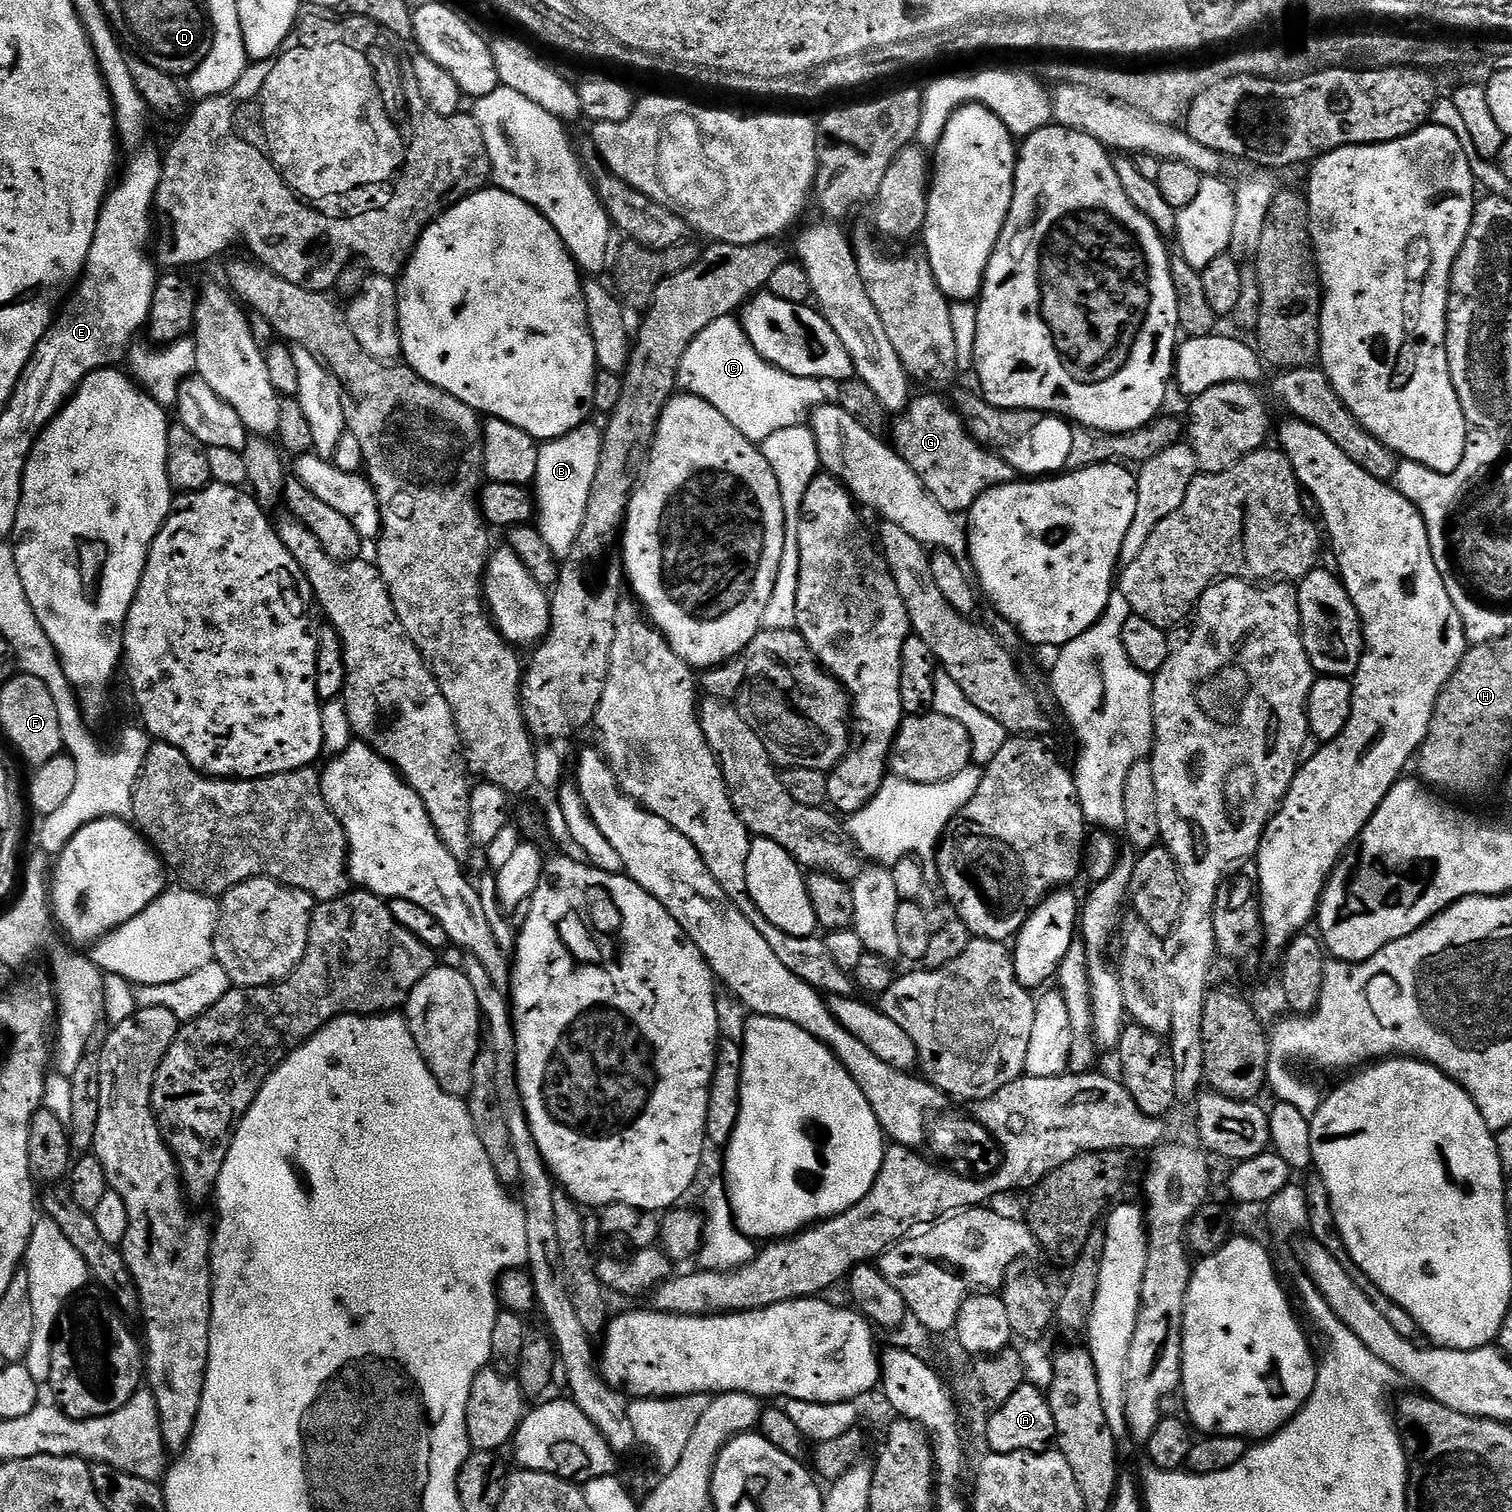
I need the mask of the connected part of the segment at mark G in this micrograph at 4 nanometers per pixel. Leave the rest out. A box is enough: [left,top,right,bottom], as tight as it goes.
[890,396,1014,514]

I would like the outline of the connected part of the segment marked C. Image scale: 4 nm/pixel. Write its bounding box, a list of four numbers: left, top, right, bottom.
[678,315,797,442]

